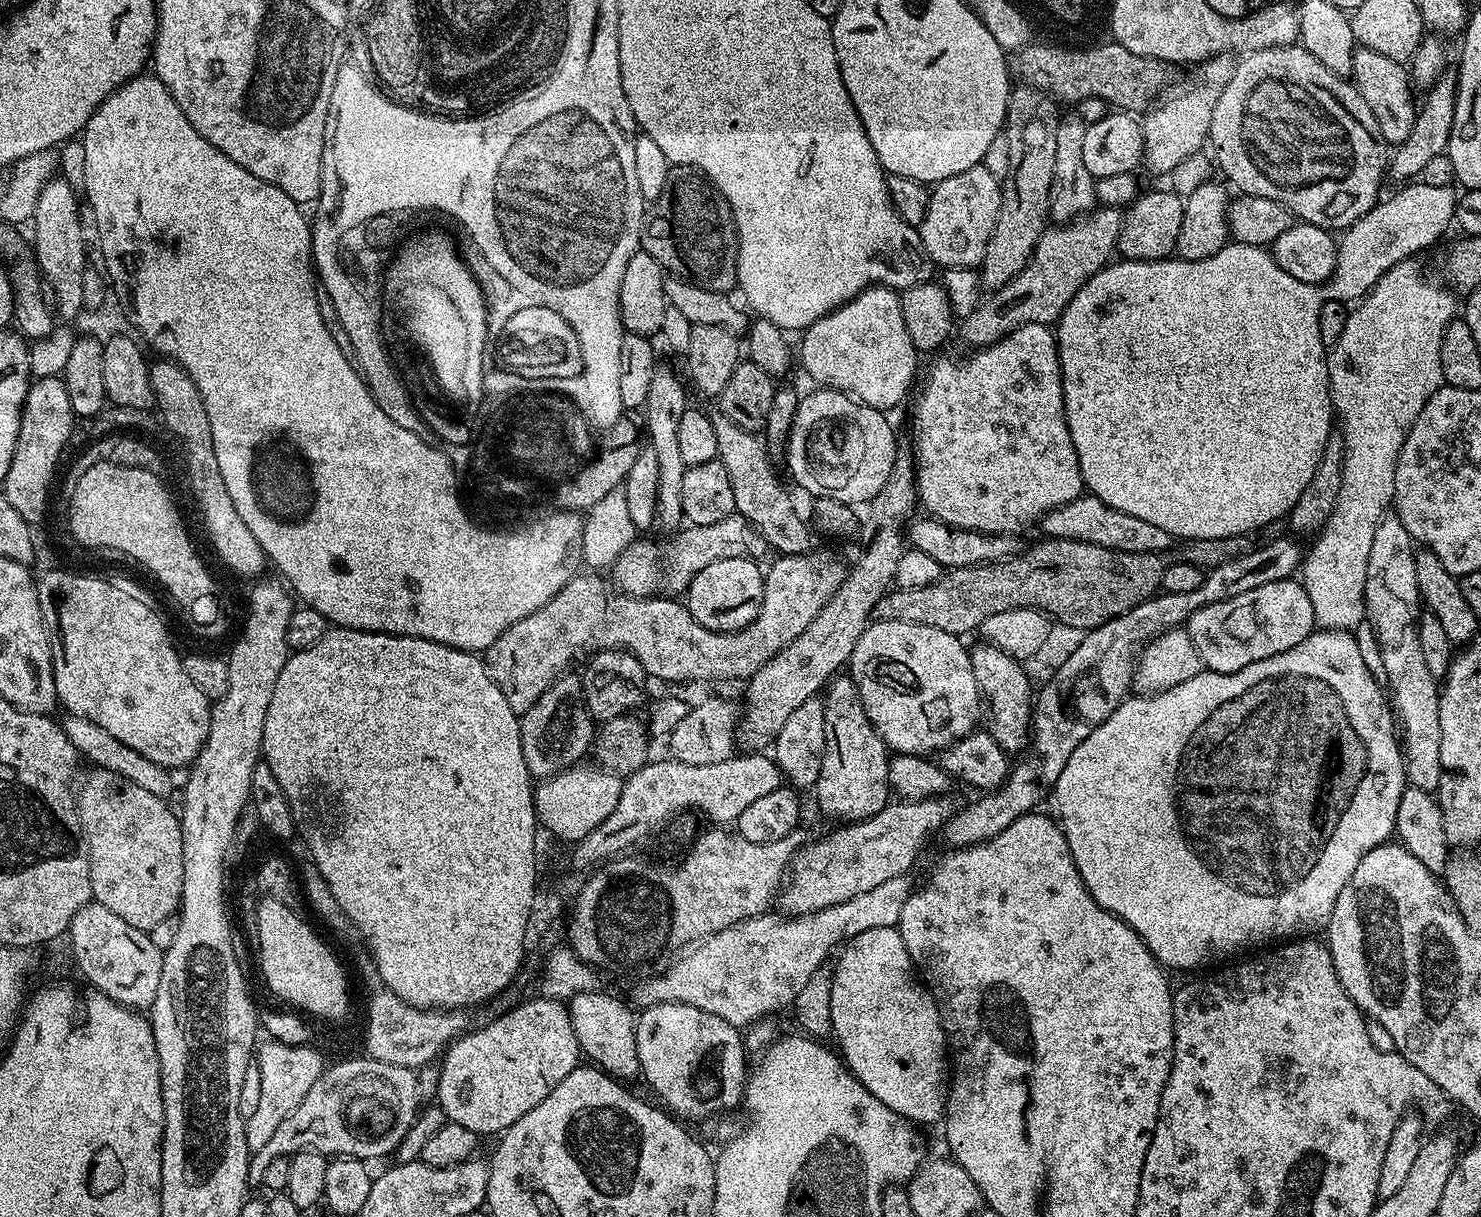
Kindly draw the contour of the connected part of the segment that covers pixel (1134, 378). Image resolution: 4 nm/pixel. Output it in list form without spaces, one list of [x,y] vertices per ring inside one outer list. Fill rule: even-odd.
[[[1415,183],[1398,189],[1393,196],[1385,195],[1339,237],[1334,274],[1325,284],[1316,284],[1316,290],[1312,290],[1312,285],[1308,288],[1308,292],[1316,292],[1316,308],[1292,308],[1290,274],[1286,274],[1286,270],[1278,266],[1267,247],[1258,244],[1229,242],[1222,250],[1218,250],[1218,254],[1210,254],[1210,258],[1201,260],[1120,258],[1105,264],[1102,271],[1090,277],[1078,290],[1078,294],[1070,298],[1066,310],[1060,315],[1054,328],[1056,349],[1060,355],[1066,422],[1070,426],[1070,438],[1074,438],[1074,450],[1078,450],[1078,466],[1082,470],[1085,489],[1106,502],[1106,506],[1114,506],[1114,510],[1122,510],[1122,514],[1134,514],[1134,518],[1142,518],[1154,526],[1159,526],[1181,541],[1230,538],[1234,534],[1246,534],[1250,530],[1265,528],[1275,520],[1284,520],[1291,512],[1294,502],[1298,502],[1302,490],[1306,490],[1310,478],[1314,478],[1314,470],[1318,470],[1318,462],[1322,462],[1326,442],[1333,435],[1332,387],[1328,381],[1326,347],[1319,334],[1318,304],[1325,304],[1328,300],[1363,300],[1380,281],[1382,274],[1398,266],[1398,262],[1411,260],[1420,254],[1416,252],[1426,251],[1431,244],[1439,242],[1440,235],[1448,227],[1453,227],[1456,219],[1457,189],[1452,186]]]

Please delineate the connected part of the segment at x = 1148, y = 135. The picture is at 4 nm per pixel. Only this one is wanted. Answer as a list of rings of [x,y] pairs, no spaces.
[[[1232,54],[1210,57],[1195,69],[1197,84],[1192,84],[1189,88],[1174,93],[1173,96],[1165,95],[1159,103],[1149,107],[1143,113],[1144,159],[1142,164],[1145,169],[1148,167],[1152,172],[1169,174],[1178,162],[1185,161],[1186,158],[1205,147],[1214,106],[1222,90],[1226,90],[1226,82],[1234,78],[1237,63],[1237,57]]]

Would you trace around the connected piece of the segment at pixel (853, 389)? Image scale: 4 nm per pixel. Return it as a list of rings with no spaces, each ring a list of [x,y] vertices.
[[[877,286],[862,290],[850,302],[805,328],[799,340],[798,364],[810,379],[835,392],[845,392],[879,412],[898,407],[912,388],[918,353],[910,342],[906,322],[902,322],[897,289]]]

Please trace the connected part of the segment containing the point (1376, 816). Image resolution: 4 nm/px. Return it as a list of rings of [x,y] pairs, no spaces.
[[[1326,628],[1313,631],[1304,641],[1294,646],[1293,649],[1284,650],[1282,653],[1274,654],[1270,658],[1262,658],[1236,673],[1218,673],[1209,670],[1201,670],[1197,676],[1190,678],[1190,682],[1182,682],[1182,686],[1174,686],[1165,692],[1155,694],[1136,694],[1122,703],[1094,729],[1070,754],[1070,762],[1066,762],[1066,770],[1058,774],[1058,782],[1054,789],[1054,800],[1056,796],[1056,812],[1058,823],[1064,829],[1064,837],[1070,846],[1070,854],[1076,863],[1078,874],[1083,878],[1084,885],[1088,888],[1088,893],[1102,906],[1107,912],[1113,912],[1120,920],[1127,922],[1137,934],[1144,939],[1144,945],[1152,951],[1152,955],[1160,961],[1165,969],[1171,968],[1200,968],[1203,964],[1212,964],[1216,956],[1228,956],[1231,952],[1240,952],[1243,948],[1256,948],[1259,944],[1264,944],[1267,940],[1274,942],[1284,942],[1289,938],[1304,938],[1309,934],[1316,934],[1316,931],[1327,929],[1330,922],[1330,914],[1334,914],[1334,902],[1338,902],[1338,894],[1346,882],[1358,870],[1358,862],[1370,850],[1374,850],[1380,844],[1389,843],[1390,837],[1396,830],[1396,815],[1398,814],[1398,802],[1402,798],[1406,787],[1406,777],[1404,774],[1404,754],[1401,741],[1398,739],[1398,725],[1394,719],[1394,713],[1389,697],[1385,689],[1378,681],[1372,677],[1372,672],[1368,669],[1368,664],[1364,661],[1364,652],[1360,649],[1360,644],[1355,640],[1352,632],[1343,632]]]

